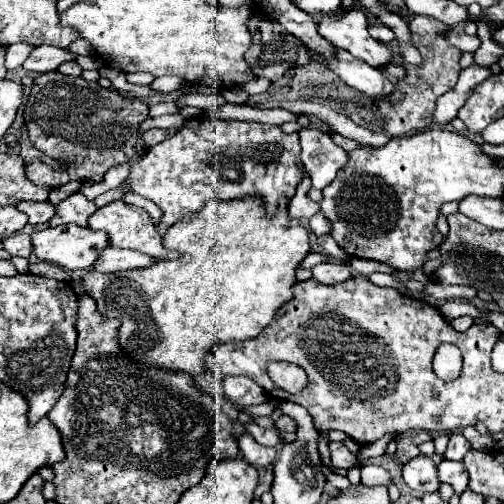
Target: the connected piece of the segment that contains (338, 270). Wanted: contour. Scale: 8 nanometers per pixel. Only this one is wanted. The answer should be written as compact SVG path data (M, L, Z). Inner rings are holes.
M326 262L326 264L318 264L312 268L314 272L314 280L320 280L322 284L338 284L338 282L346 282L352 278L350 266L344 262Z

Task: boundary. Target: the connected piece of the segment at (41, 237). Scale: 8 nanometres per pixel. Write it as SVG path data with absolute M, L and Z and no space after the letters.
M68 224L68 226L44 228L44 230L34 232L32 244L34 244L34 252L40 260L52 262L64 270L88 270L94 266L100 252L110 246L110 238L102 230L94 232L92 228L80 228L78 224Z

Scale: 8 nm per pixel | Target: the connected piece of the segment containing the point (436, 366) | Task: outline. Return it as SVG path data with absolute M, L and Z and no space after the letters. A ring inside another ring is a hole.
M442 344L436 351L433 358L433 370L442 380L448 382L459 377L463 360L461 352L457 347L450 347L450 344Z

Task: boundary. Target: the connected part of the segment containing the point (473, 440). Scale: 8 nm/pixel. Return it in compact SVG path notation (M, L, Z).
M474 426L462 428L462 434L464 434L466 440L472 444L472 448L478 450L478 452L488 452L488 450L492 450L492 448L496 446L496 440L494 440L492 436L488 436L488 434L480 434Z

